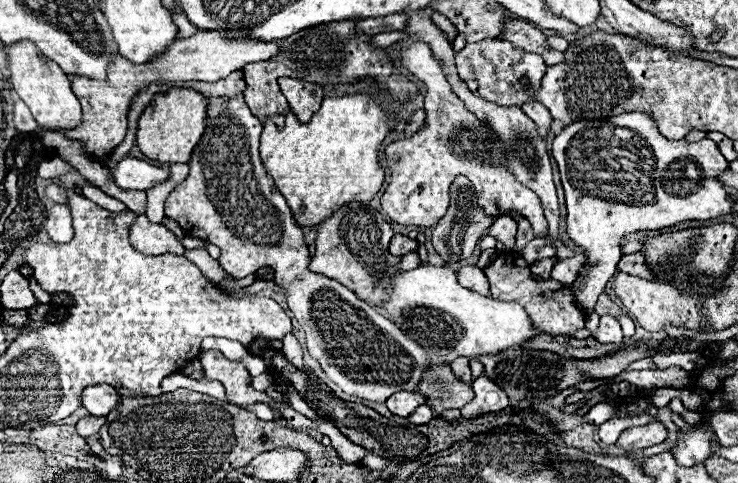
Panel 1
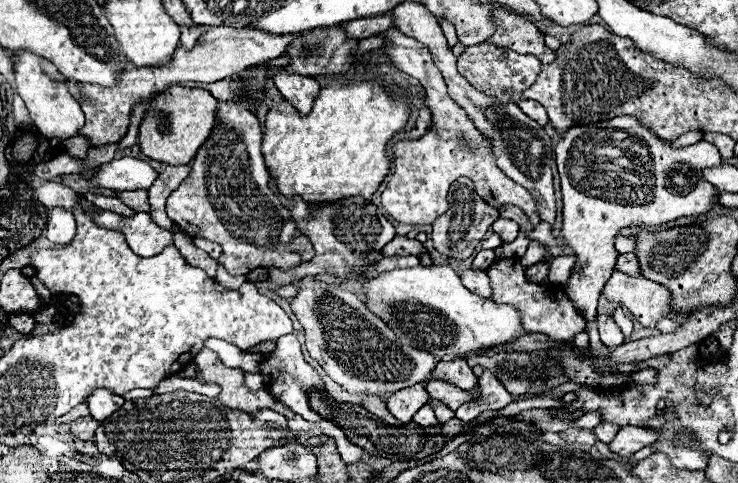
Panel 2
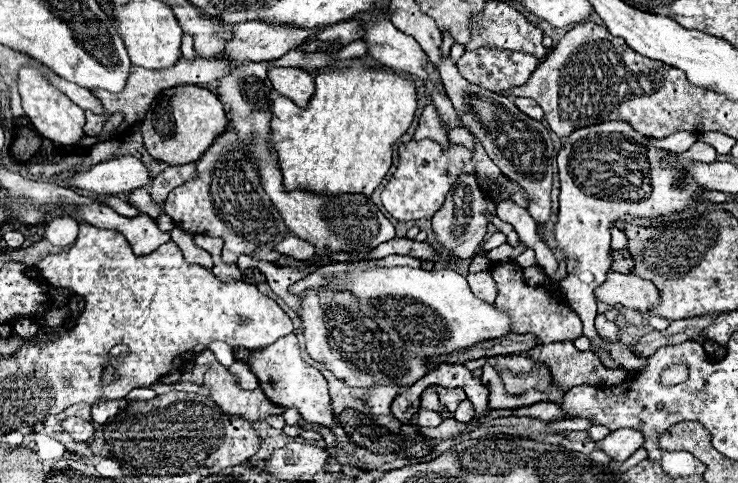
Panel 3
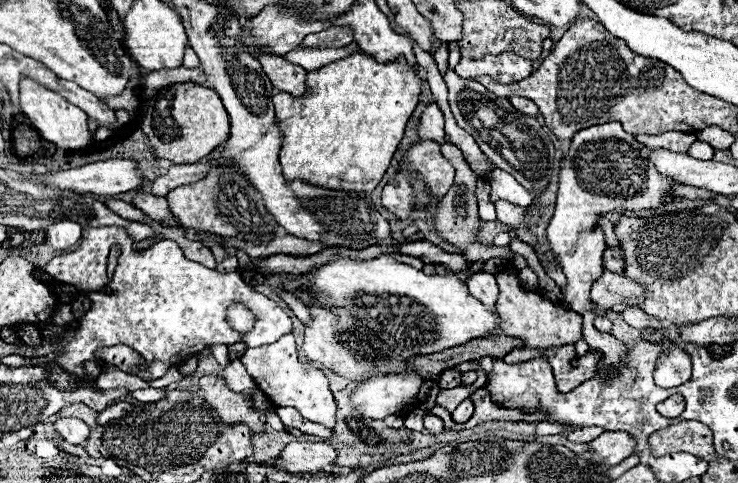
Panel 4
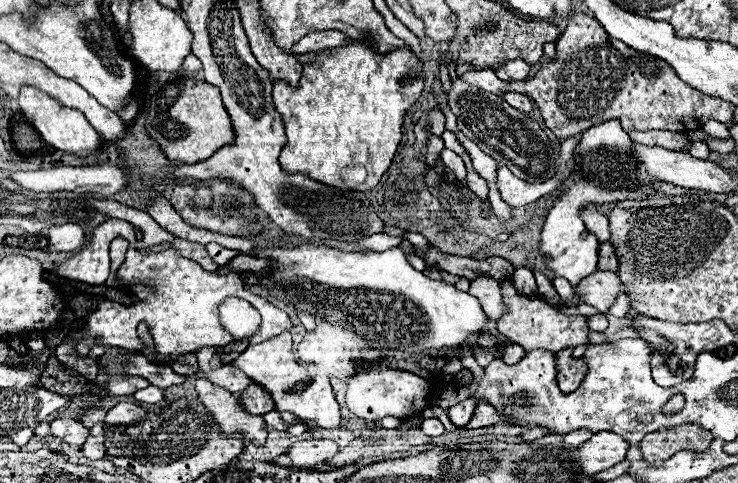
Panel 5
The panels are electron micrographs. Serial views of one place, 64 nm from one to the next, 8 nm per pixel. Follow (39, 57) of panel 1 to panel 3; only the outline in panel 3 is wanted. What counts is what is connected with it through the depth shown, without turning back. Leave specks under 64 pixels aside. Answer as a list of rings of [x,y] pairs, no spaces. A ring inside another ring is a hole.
[[[20,68],[18,90],[22,96],[22,108],[24,108],[26,116],[30,118],[32,126],[44,138],[56,142],[58,146],[72,146],[72,144],[78,144],[86,136],[84,134],[84,124],[86,124],[84,110],[80,106],[72,104],[72,100],[68,100],[68,96],[64,96],[60,90],[52,88],[52,84],[48,84],[44,80],[44,76],[40,72],[36,72],[36,68]]]

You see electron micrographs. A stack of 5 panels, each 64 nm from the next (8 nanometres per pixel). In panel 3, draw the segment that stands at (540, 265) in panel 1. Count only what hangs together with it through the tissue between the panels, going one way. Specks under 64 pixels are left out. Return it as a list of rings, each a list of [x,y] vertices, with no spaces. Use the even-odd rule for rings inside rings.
[[[538,266],[524,268],[522,274],[524,274],[524,282],[526,282],[528,286],[538,286],[538,284],[542,284],[542,282],[546,280],[546,274],[544,274],[542,268],[538,268]]]

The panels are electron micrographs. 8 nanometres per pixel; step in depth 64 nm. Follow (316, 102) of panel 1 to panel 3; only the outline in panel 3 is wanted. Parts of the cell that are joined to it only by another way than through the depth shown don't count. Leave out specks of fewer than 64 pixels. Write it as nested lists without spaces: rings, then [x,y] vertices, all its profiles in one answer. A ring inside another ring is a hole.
[[[270,66],[268,78],[282,96],[288,96],[294,104],[308,104],[308,96],[312,96],[312,76],[302,68],[286,68],[286,66]]]

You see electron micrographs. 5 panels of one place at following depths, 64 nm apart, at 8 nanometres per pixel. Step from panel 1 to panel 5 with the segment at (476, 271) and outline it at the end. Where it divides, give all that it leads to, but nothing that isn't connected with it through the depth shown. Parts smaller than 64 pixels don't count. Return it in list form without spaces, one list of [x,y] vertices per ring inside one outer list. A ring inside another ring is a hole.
[[[480,276],[474,282],[470,282],[468,292],[480,300],[484,314],[488,314],[488,318],[492,318],[494,322],[498,322],[502,318],[502,314],[506,312],[506,304],[502,300],[502,290],[496,280],[492,280],[488,276]]]

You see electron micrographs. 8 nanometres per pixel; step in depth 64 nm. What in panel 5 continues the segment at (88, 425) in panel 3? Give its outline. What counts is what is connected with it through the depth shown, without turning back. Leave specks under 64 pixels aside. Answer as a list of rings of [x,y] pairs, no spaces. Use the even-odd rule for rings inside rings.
[[[56,418],[50,424],[50,430],[52,430],[52,436],[60,438],[62,442],[66,442],[70,446],[82,446],[90,432],[88,428],[82,426],[82,422],[74,420],[74,418]]]

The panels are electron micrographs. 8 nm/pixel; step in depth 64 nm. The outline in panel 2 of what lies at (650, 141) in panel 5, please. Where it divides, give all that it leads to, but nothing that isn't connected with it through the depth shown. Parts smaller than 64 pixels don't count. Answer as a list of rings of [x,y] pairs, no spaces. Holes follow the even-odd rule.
[[[684,132],[684,134],[680,134],[676,140],[670,140],[668,144],[670,146],[692,146],[692,144],[696,144],[696,142],[700,142],[702,140],[702,132]]]

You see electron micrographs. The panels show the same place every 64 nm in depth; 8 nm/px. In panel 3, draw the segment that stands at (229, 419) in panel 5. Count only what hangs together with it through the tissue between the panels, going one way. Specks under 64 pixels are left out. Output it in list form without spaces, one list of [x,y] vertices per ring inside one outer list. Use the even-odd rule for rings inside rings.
[[[206,349],[196,354],[196,364],[212,364],[210,370],[204,374],[204,386],[210,388],[210,398],[220,406],[220,410],[228,416],[240,416],[252,424],[260,422],[264,416],[270,414],[282,414],[284,408],[278,404],[272,404],[260,388],[256,390],[242,390],[236,386],[236,378],[218,364],[214,354]]]

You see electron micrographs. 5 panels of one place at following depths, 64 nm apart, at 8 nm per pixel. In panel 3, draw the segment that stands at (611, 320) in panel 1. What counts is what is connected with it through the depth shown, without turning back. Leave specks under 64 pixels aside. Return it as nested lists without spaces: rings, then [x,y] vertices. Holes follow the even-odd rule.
[[[598,314],[598,316],[596,316],[596,328],[598,328],[600,336],[606,336],[606,340],[618,340],[618,338],[616,338],[616,332],[618,332],[616,324],[610,322],[604,314]]]

